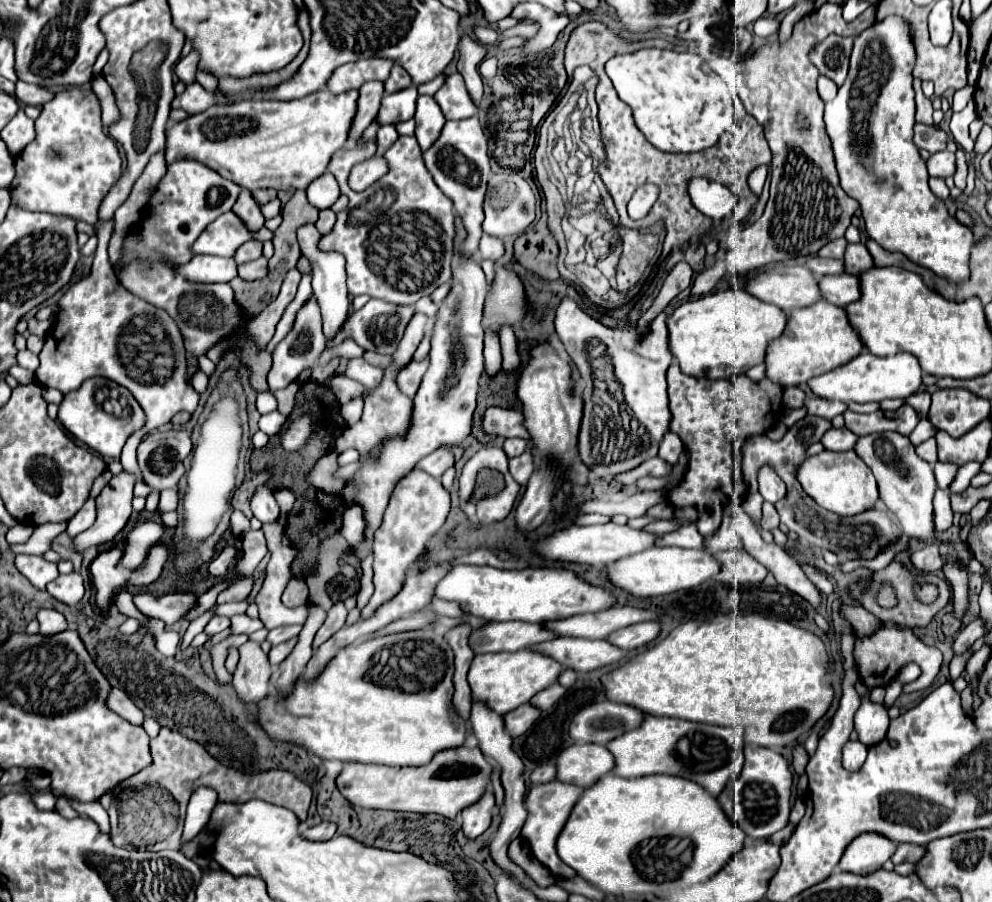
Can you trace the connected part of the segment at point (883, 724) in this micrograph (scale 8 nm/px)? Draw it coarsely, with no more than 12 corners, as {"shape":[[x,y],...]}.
{"shape":[[869,693],[855,713],[857,733],[887,733],[889,721],[879,719]]}

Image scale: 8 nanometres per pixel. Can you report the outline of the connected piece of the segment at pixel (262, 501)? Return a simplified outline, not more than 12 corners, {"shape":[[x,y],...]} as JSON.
{"shape":[[261,487],[251,499],[251,511],[261,523],[279,517],[273,493]]}

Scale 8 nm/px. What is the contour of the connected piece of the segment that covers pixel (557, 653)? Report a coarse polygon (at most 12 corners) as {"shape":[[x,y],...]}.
{"shape":[[559,637],[533,651],[577,673],[623,659],[605,639]]}

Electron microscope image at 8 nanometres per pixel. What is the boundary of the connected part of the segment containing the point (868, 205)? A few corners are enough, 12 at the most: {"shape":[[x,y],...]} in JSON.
{"shape":[[887,17],[825,103],[841,189],[887,251],[961,283],[973,233],[913,143],[915,49]]}

